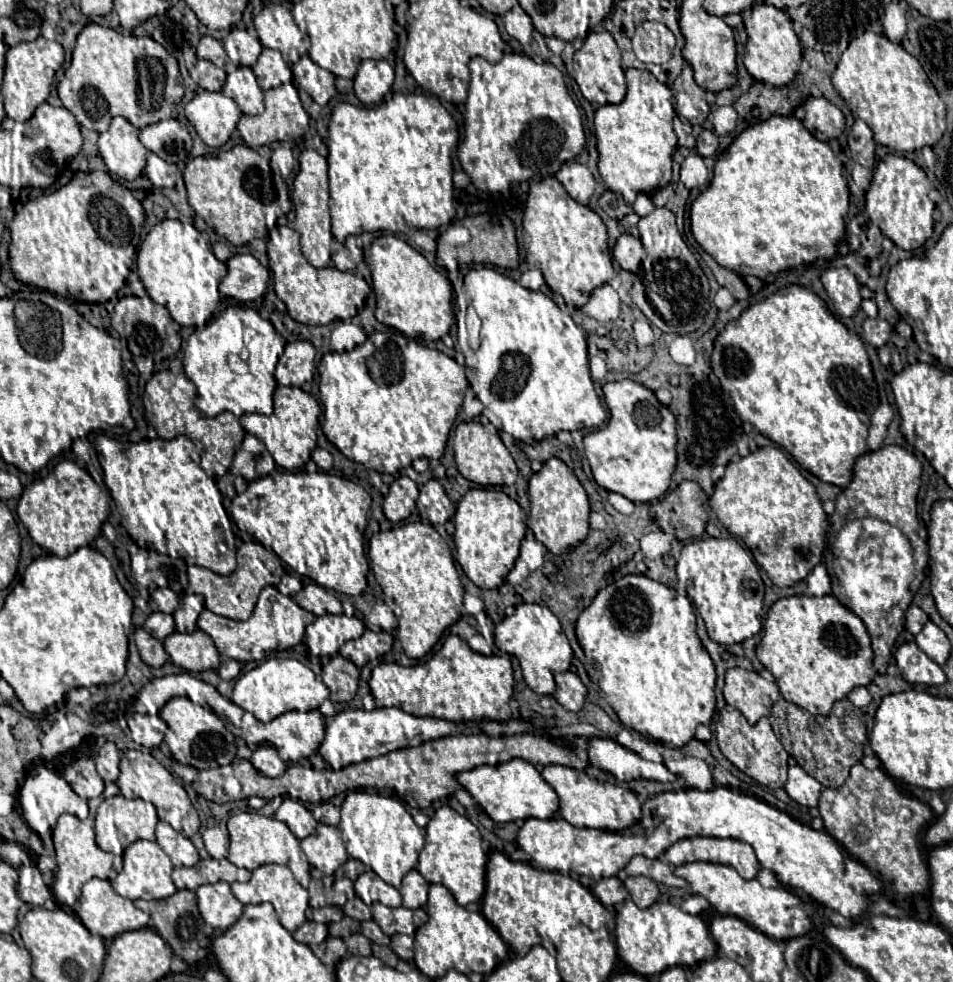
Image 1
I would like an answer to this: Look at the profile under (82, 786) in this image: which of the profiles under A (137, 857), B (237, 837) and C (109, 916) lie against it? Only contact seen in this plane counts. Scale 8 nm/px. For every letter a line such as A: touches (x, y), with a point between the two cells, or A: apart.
A: apart
B: apart
C: apart

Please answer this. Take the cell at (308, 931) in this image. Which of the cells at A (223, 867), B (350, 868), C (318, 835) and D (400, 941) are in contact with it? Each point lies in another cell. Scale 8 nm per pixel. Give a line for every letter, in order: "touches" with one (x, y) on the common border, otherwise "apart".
A: apart
B: apart
C: apart
D: apart

